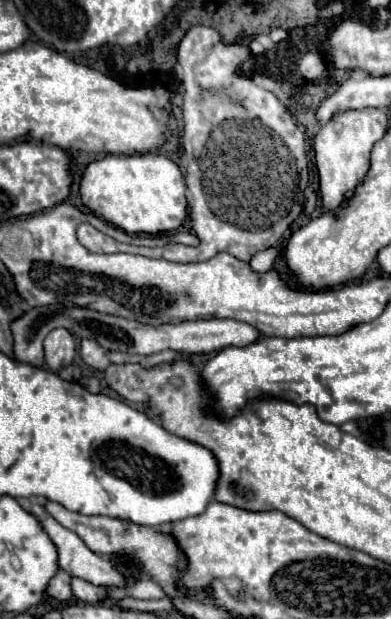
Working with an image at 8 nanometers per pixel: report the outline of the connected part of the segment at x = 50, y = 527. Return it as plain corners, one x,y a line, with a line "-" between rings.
38,503
32,505
32,507
30,507
30,513
34,513
34,515
40,519
44,531
50,535
50,539
52,539
54,545
58,547
58,563
60,563
60,567
62,567
66,573
70,573
72,577
80,577
80,579
84,579
84,581
88,581
88,583
92,583
92,585
126,587
126,577
116,569
116,565
114,565
110,559
104,559
102,555
96,555
94,551
90,551
90,549
86,547
86,543
84,543
76,533
68,531
68,529
62,527
58,521
54,521
54,519
46,513
46,509
44,509
42,505
38,505

